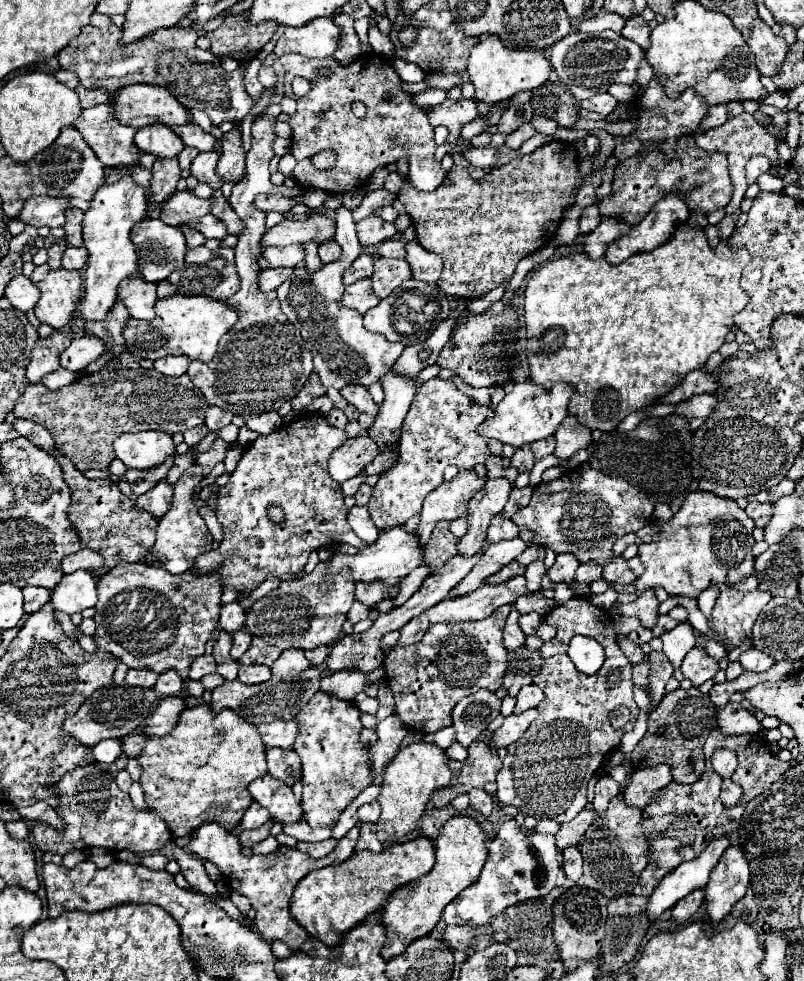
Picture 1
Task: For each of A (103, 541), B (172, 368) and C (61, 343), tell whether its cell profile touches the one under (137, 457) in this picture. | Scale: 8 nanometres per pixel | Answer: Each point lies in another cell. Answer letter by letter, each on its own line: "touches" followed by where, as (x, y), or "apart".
A: apart
B: apart
C: apart

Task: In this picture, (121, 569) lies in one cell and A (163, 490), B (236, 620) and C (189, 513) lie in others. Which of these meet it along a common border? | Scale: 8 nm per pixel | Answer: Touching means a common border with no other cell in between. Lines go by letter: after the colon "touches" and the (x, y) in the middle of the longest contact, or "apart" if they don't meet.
A: apart
B: touches (219, 616)
C: touches (166, 570)

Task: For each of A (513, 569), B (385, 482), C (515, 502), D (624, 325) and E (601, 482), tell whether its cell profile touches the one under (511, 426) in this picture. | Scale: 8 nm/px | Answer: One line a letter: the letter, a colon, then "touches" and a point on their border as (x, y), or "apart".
A: apart
B: touches (482, 423)
C: apart
D: touches (553, 384)
E: apart

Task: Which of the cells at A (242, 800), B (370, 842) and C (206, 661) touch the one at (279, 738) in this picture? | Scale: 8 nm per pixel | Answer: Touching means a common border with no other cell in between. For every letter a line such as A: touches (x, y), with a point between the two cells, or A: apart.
A: touches (260, 737)
B: apart
C: apart

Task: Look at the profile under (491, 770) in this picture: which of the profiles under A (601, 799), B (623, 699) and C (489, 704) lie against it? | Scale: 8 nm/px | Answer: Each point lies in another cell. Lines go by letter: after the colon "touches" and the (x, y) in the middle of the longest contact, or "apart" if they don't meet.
A: apart
B: touches (496, 779)
C: touches (477, 738)

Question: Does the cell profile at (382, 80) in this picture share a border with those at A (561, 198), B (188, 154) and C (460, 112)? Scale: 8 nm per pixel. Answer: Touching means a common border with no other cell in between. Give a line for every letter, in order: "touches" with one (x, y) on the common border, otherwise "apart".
A: touches (423, 190)
B: apart
C: touches (429, 118)

